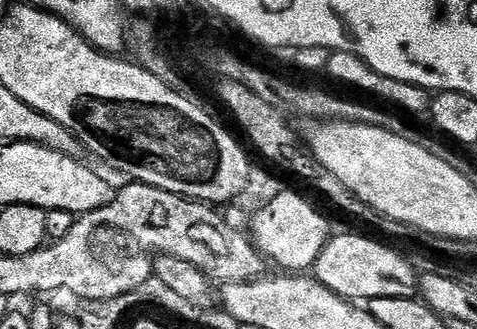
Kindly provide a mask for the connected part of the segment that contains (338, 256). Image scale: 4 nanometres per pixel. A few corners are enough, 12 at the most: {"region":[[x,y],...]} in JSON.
{"region":[[331,236],[315,280],[351,303],[412,298],[420,275],[392,248]]}

